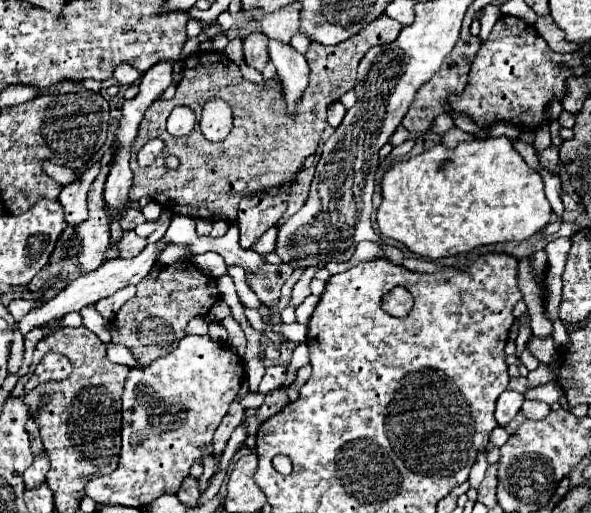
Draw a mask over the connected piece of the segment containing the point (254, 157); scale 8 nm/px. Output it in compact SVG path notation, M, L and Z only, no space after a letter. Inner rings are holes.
M382 16L378 18L378 22L372 22L370 26L366 26L366 30L350 38L350 42L340 42L338 46L318 46L316 42L312 42L306 52L306 60L310 66L310 82L306 94L302 96L302 102L298 104L296 118L290 118L286 114L286 102L282 98L280 84L266 80L264 86L258 86L244 78L234 78L234 72L240 72L240 68L234 62L230 62L226 54L202 50L194 52L188 60L184 60L184 78L178 84L174 98L156 100L142 118L130 158L130 166L134 172L134 186L130 190L132 202L138 202L142 196L148 196L172 214L190 216L196 220L202 218L236 222L238 202L242 196L270 190L274 186L282 186L294 180L306 156L316 152L320 136L328 124L328 106L340 100L344 92L354 90L356 68L362 56L376 44L394 42L400 30L400 22ZM210 98L222 98L230 102L234 114L234 128L224 142L208 142L202 136L198 124L188 136L168 134L166 120L176 106L186 104L194 110L196 116L200 116L202 104L206 104ZM152 138L162 138L164 150L150 166L140 168L136 162L136 152ZM170 154L176 154L180 158L180 166L176 170L168 170L164 166L164 160Z

